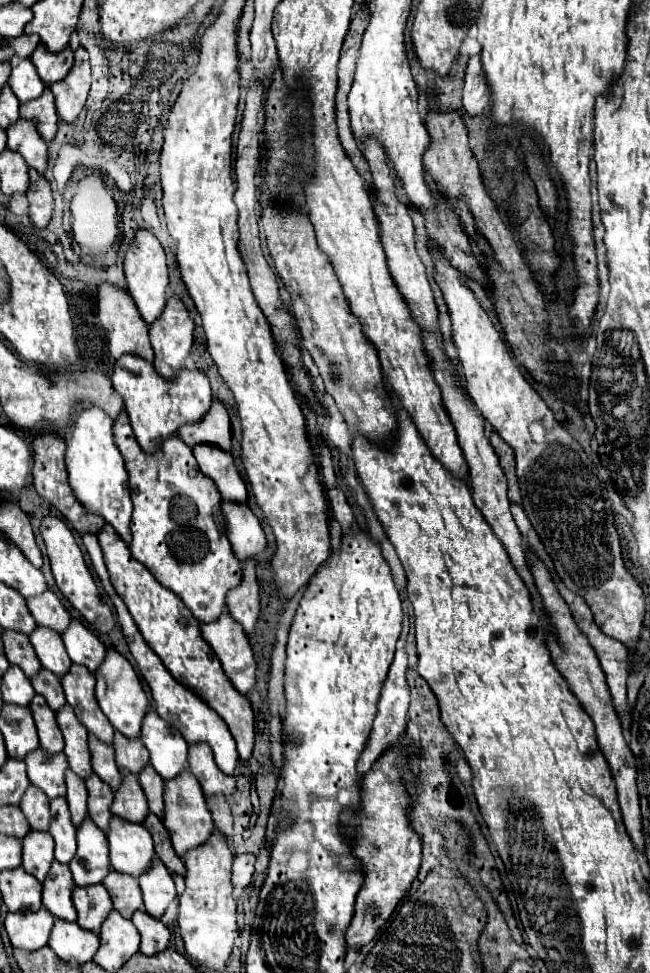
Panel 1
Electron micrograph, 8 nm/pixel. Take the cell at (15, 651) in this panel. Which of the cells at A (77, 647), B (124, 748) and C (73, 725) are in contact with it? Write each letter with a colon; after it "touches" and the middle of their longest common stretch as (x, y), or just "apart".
A: apart
B: apart
C: apart

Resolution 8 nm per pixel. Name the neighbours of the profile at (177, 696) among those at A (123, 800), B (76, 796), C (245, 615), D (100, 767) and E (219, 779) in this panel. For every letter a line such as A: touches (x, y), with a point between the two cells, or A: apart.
A: apart
B: apart
C: apart
D: apart
E: touches (213, 757)

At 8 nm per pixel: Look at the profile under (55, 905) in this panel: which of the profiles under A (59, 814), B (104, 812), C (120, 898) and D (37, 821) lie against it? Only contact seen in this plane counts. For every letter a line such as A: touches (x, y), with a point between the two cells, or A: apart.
A: touches (61, 862)
B: apart
C: apart
D: apart

